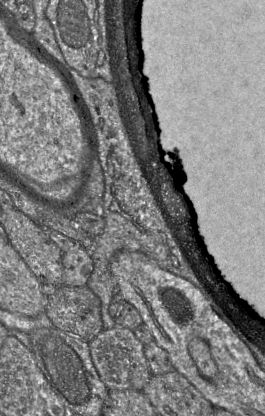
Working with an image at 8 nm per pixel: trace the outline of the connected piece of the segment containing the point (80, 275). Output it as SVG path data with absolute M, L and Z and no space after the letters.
M77 246L62 254L62 285L70 287L86 286L93 271L91 251L86 246Z

